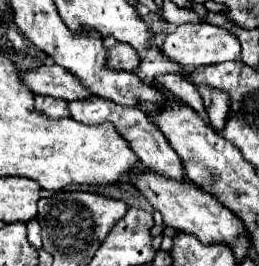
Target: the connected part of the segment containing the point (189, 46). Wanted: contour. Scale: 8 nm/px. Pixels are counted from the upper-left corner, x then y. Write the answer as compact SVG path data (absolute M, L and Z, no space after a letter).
M187 23L187 25L179 25L175 31L171 31L165 37L161 51L167 59L177 61L179 65L203 67L203 65L213 65L213 63L237 59L239 53L241 53L241 45L239 45L239 39L233 33L229 33L227 29L215 27L215 25L209 25L209 23L197 23L197 25Z

